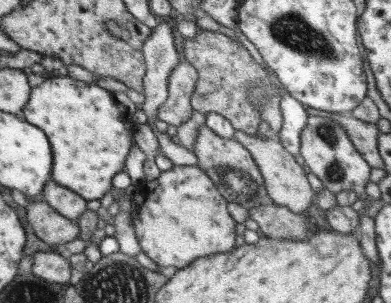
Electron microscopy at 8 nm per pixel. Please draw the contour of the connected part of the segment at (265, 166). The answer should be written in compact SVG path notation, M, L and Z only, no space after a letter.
M235 130L232 139L237 141L248 151L255 161L255 166L261 173L265 190L271 202L284 206L292 213L299 214L306 211L311 202L314 202L313 191L308 185L311 180L305 176L304 166L299 165L291 153L288 153L280 145L279 141L273 141L268 138L262 138L258 135L248 135L242 131Z

